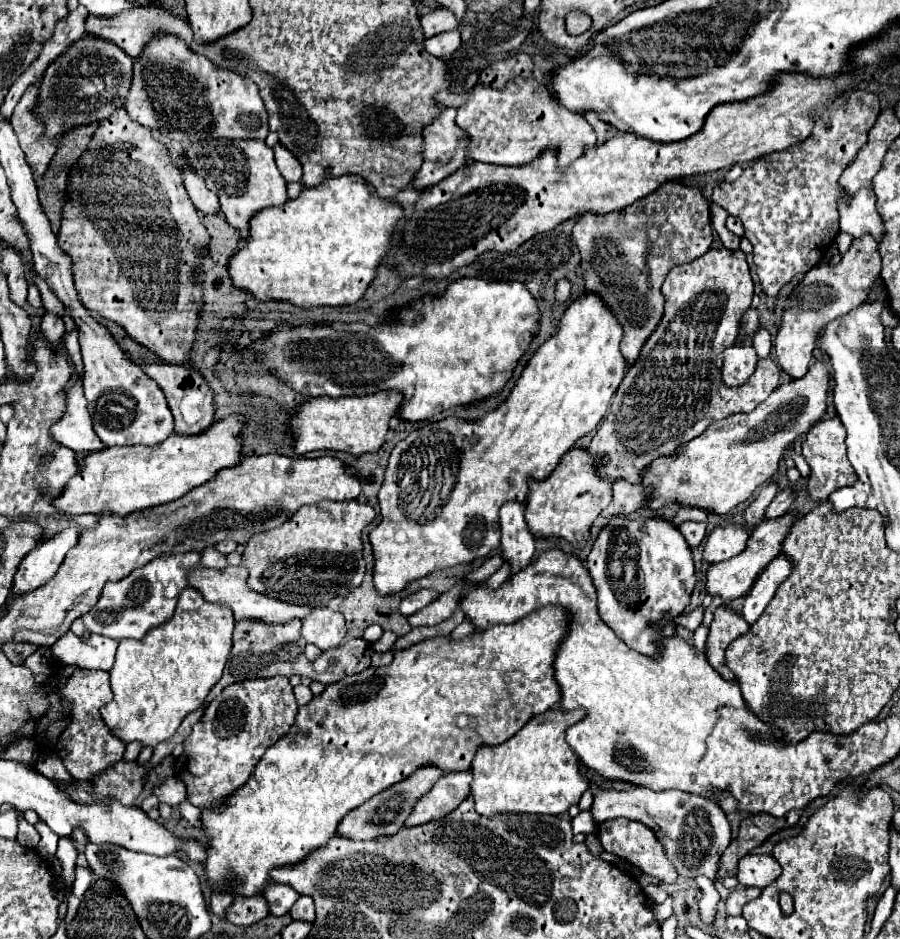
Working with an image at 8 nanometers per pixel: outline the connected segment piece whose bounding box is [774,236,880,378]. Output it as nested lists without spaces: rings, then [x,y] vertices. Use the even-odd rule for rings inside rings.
[[[862,236],[862,240],[852,240],[848,252],[842,256],[838,264],[820,264],[818,270],[806,272],[804,280],[786,300],[782,326],[774,340],[776,364],[780,366],[780,370],[790,374],[792,378],[802,378],[808,372],[820,328],[866,302],[878,274],[880,274],[880,254],[874,236]]]

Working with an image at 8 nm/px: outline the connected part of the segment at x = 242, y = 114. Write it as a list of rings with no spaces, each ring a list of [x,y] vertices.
[[[158,34],[146,44],[142,56],[134,58],[134,84],[126,96],[126,110],[140,124],[186,144],[208,138],[264,140],[270,132],[268,112],[254,82],[218,68],[170,34]]]

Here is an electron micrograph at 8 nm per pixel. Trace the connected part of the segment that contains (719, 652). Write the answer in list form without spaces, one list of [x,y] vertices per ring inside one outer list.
[[[720,606],[714,614],[714,622],[710,624],[710,634],[708,634],[706,656],[708,656],[708,662],[724,676],[724,680],[734,680],[734,674],[728,668],[724,668],[726,664],[724,652],[728,644],[734,642],[738,636],[744,636],[748,628],[750,624],[742,616],[734,614],[730,608]]]

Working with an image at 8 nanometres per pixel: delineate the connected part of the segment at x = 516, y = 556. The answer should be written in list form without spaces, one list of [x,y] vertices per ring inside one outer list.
[[[506,502],[500,508],[500,528],[502,528],[502,542],[500,542],[500,556],[504,564],[510,566],[510,578],[514,572],[526,568],[532,562],[536,552],[534,536],[530,534],[526,520],[524,520],[524,502]]]

